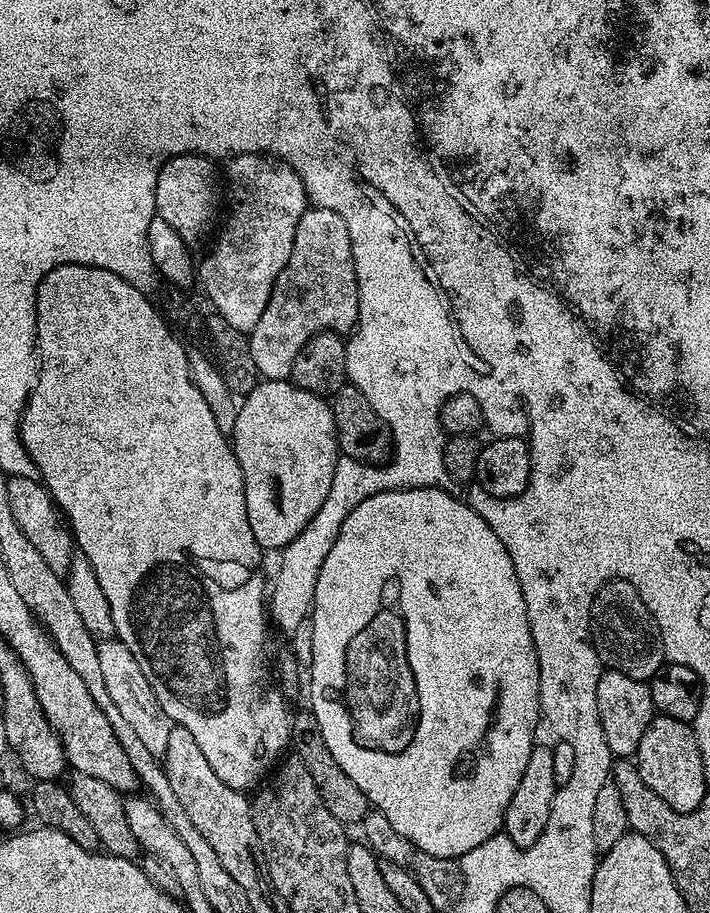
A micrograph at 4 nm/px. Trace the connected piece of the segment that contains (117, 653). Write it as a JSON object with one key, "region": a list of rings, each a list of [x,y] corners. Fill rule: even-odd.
{"region":[[[104,638],[98,644],[98,662],[102,665],[102,678],[106,681],[106,691],[110,694],[110,702],[118,706],[118,714],[126,718],[126,722],[135,730],[146,750],[157,758],[166,754],[166,746],[170,742],[170,730],[174,727],[172,720],[162,710],[162,702],[158,702],[158,694],[150,686],[150,678],[142,674],[142,666],[138,666],[138,658],[130,654],[121,640]]]}

